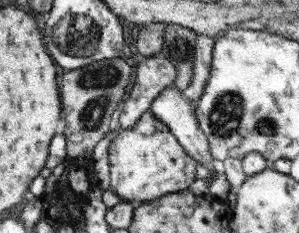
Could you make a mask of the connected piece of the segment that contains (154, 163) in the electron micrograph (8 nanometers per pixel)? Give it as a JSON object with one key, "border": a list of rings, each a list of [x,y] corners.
{"border":[[[149,111],[129,127],[122,129],[109,143],[109,188],[120,203],[135,208],[153,202],[163,195],[187,190],[195,181],[195,165],[171,135],[165,124],[155,120]]]}

